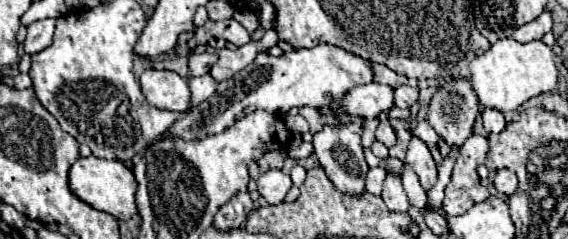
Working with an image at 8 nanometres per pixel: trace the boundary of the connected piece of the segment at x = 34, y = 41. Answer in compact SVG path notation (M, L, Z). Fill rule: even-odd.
M41 19L41 21L35 21L27 27L27 37L25 37L25 43L23 43L23 49L25 53L29 55L35 55L43 49L47 49L53 41L53 31L55 31L55 19Z

